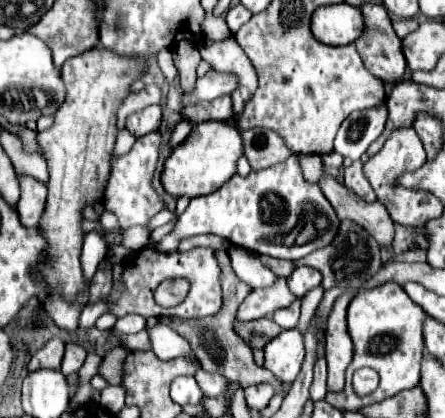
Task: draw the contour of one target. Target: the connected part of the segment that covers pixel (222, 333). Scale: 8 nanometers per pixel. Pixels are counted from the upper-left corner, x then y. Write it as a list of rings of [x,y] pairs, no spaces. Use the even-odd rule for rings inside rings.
[[[215,251],[215,255],[219,259],[222,271],[223,307],[221,307],[221,311],[213,317],[205,317],[205,319],[197,319],[197,321],[177,321],[177,319],[161,319],[161,321],[167,323],[171,329],[175,329],[181,337],[185,337],[193,345],[193,353],[195,353],[197,361],[201,363],[201,367],[225,375],[231,383],[237,383],[241,389],[247,389],[261,381],[273,381],[273,385],[276,385],[276,393],[279,393],[282,389],[281,382],[273,377],[267,369],[261,369],[255,365],[253,351],[249,351],[249,345],[245,345],[245,341],[241,341],[241,337],[237,337],[237,333],[233,331],[233,317],[237,313],[237,307],[251,293],[251,287],[245,281],[241,281],[235,275],[235,271],[231,269],[231,259],[229,259],[227,251]]]

